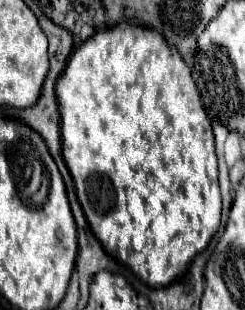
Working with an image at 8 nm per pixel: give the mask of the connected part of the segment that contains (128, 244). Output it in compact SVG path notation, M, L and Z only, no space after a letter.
M118 23L116 27L100 29L92 37L88 37L80 47L76 47L74 53L70 55L68 65L56 83L56 101L58 101L58 111L60 111L62 157L64 157L66 167L74 179L78 201L84 209L84 215L86 215L88 225L94 231L96 239L102 243L102 247L108 255L126 263L146 285L164 287L166 283L172 283L180 273L186 271L186 267L190 265L194 255L198 251L206 249L208 241L218 231L220 207L222 207L212 125L210 125L210 119L202 107L202 99L200 99L198 87L192 79L192 73L190 73L188 65L182 61L178 49L170 47L168 41L158 31L148 29L148 27Z

